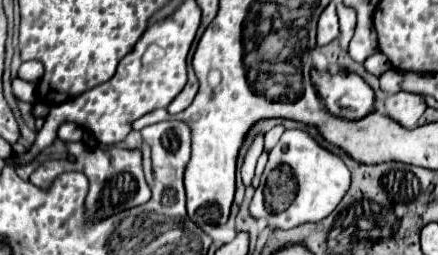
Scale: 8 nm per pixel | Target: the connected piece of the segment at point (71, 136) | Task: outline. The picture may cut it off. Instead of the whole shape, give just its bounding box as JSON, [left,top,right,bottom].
[59,122,83,142]

